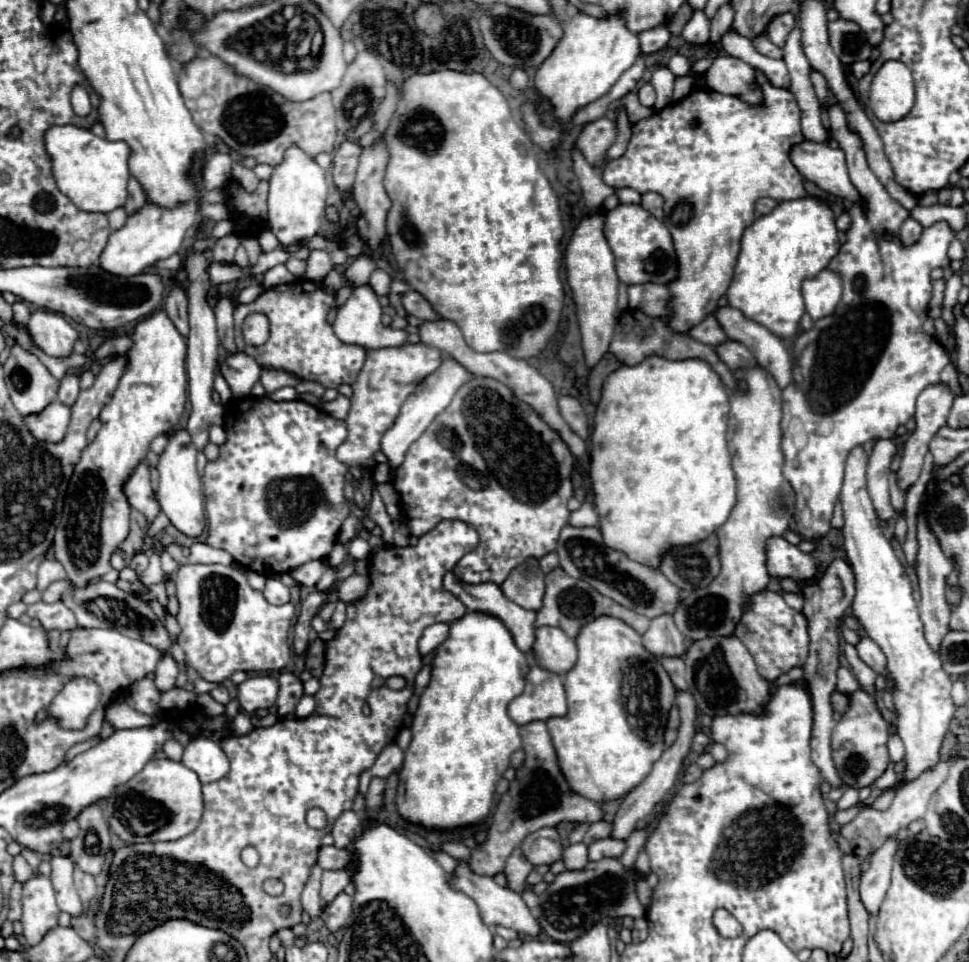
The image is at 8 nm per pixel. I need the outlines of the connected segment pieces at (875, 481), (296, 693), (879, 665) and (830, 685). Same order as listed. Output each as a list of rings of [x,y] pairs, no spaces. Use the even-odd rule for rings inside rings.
[[[876,439],[874,451],[868,461],[868,471],[866,471],[868,493],[872,497],[874,509],[880,519],[890,519],[894,515],[894,507],[890,505],[890,495],[888,495],[888,473],[896,453],[898,449],[892,439]]]
[[[282,673],[278,677],[278,685],[280,685],[280,693],[278,693],[278,717],[286,717],[294,711],[294,707],[298,705],[302,693],[302,681],[292,675],[292,673]]]
[[[862,635],[860,641],[856,643],[856,651],[858,651],[858,657],[860,657],[868,667],[872,667],[876,673],[880,673],[880,675],[886,677],[888,689],[892,689],[892,681],[890,681],[888,671],[886,671],[886,657],[884,657],[882,649],[880,649],[874,641],[870,641],[870,637]]]
[[[834,559],[826,573],[814,581],[802,585],[804,593],[804,617],[810,623],[810,655],[804,665],[804,681],[808,685],[808,691],[812,695],[814,703],[814,731],[812,731],[812,761],[818,765],[822,777],[832,783],[832,787],[840,787],[842,781],[836,773],[836,767],[832,763],[832,749],[830,749],[830,733],[834,729],[832,719],[832,705],[830,697],[836,687],[836,669],[840,667],[840,647],[838,647],[838,619],[844,615],[844,611],[850,607],[856,587],[854,587],[854,571],[844,559]]]

